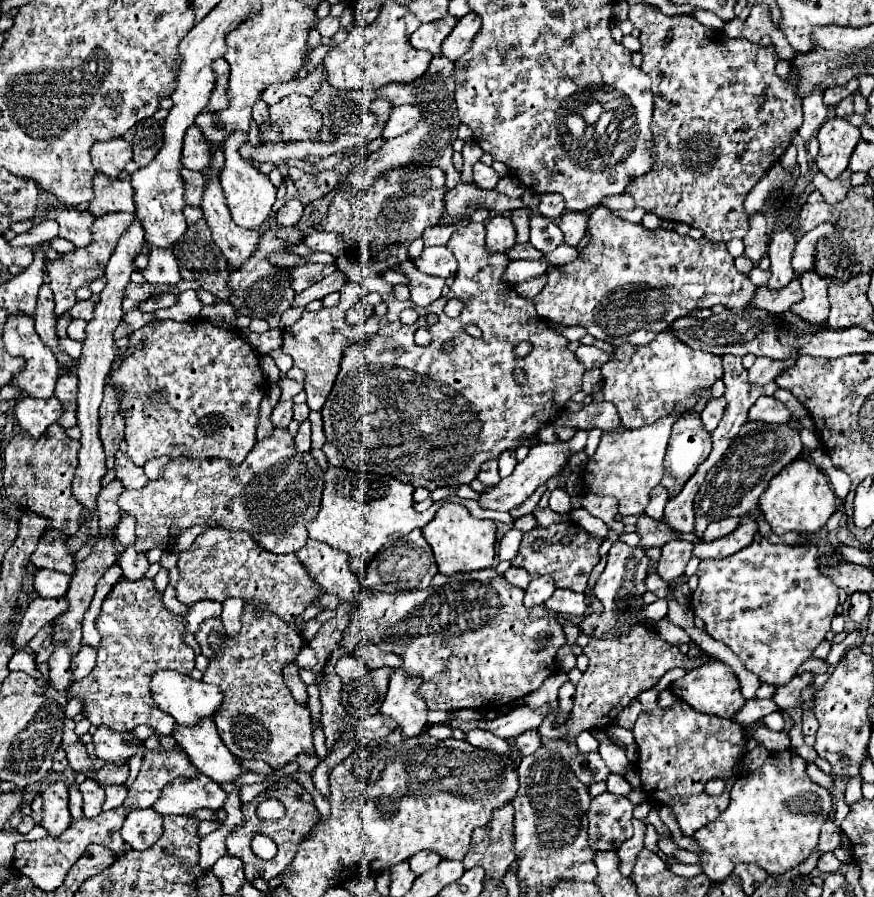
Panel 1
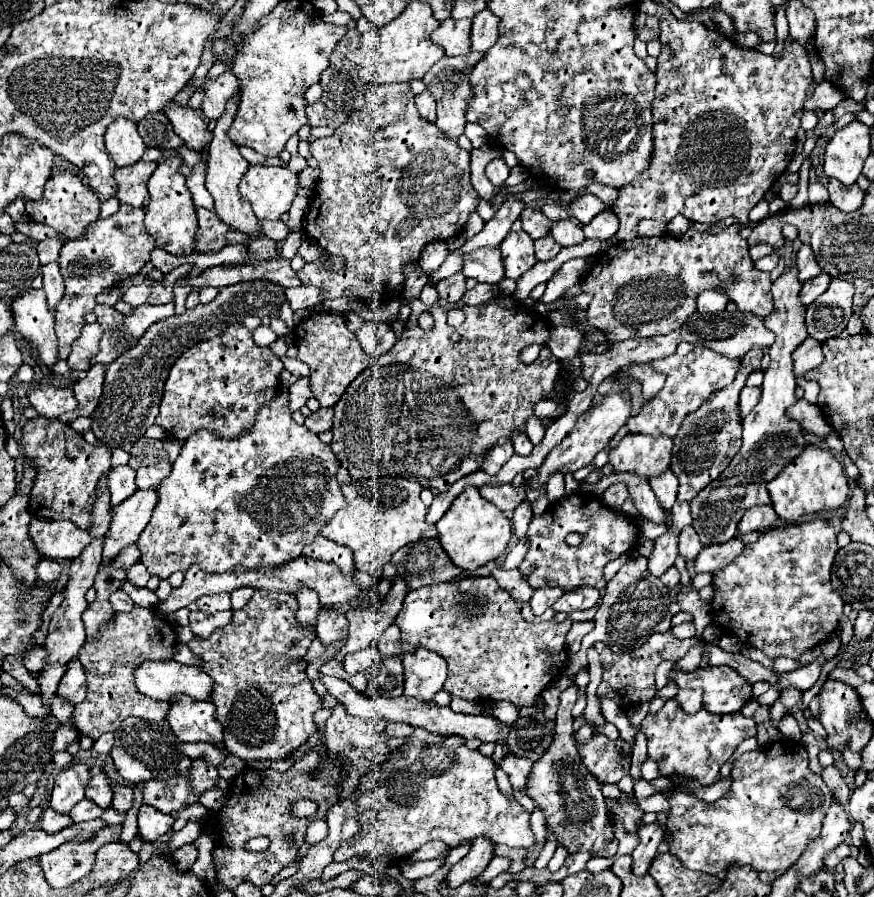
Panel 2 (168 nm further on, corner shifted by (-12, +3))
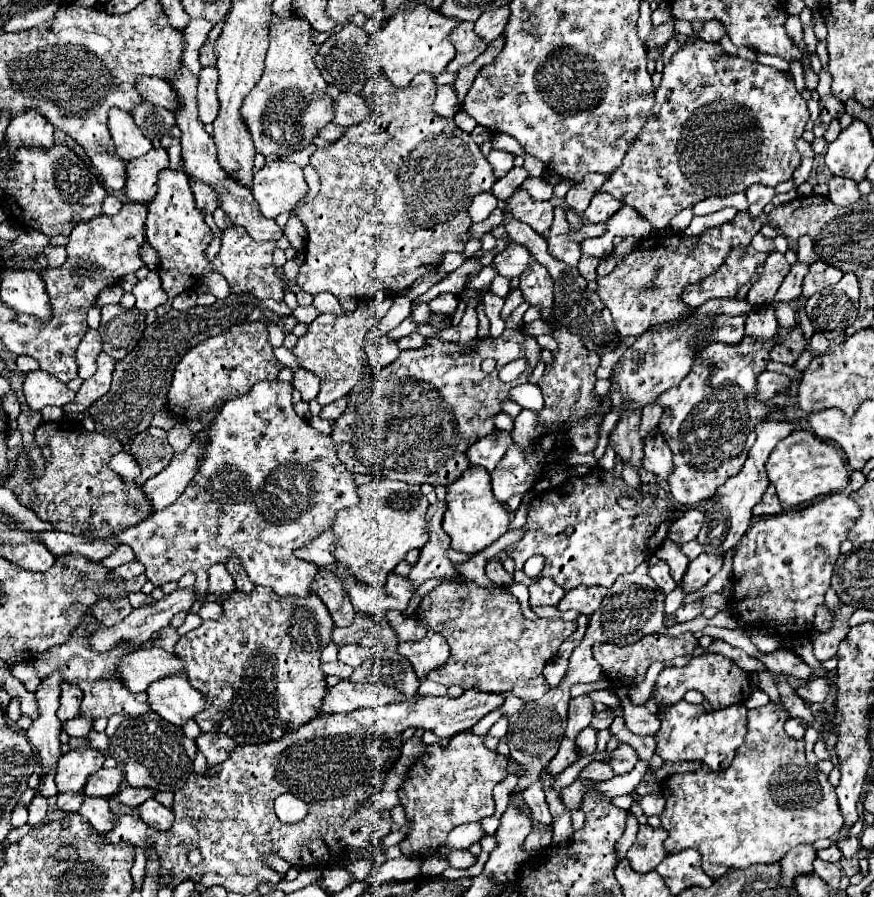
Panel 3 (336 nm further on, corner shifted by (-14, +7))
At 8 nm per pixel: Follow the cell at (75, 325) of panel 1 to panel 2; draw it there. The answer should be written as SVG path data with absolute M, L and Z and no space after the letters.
M86 324L80 338L72 344L72 352L68 356L68 366L72 370L88 370L92 364L90 360L100 352L100 338L102 338L102 328L100 324Z

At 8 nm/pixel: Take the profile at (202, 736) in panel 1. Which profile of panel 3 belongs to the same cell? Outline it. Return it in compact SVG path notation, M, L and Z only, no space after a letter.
M186 674L156 680L154 684L150 684L146 692L150 696L152 710L180 728L188 720L194 720L198 712L206 710L208 704L206 696L196 688L192 688Z

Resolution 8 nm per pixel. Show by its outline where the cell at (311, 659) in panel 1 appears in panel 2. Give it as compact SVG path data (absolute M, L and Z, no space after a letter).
M328 660L328 662L324 662L324 664L320 666L320 674L328 674L328 676L334 676L334 678L342 678L342 680L348 678L344 666L342 666L338 660Z

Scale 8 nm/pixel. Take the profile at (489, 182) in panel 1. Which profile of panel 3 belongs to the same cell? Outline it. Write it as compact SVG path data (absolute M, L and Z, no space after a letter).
M492 150L488 154L488 162L490 162L492 170L494 170L494 176L502 178L502 176L506 176L512 170L514 156L508 154L508 152L502 152L502 150Z

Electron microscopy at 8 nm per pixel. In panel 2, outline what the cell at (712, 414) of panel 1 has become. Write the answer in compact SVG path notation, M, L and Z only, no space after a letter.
M744 388L742 390L742 394L740 394L740 416L744 418L754 406L756 406L756 402L760 400L760 396L762 396L762 388Z

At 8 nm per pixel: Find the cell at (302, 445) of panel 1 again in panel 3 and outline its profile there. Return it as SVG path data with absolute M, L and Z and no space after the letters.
M344 396L344 398L340 398L340 400L336 400L336 402L328 404L328 406L324 406L324 410L322 410L320 418L324 418L324 420L336 420L336 418L344 412L346 402L348 402L348 398Z

